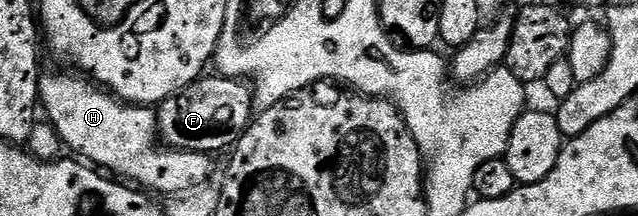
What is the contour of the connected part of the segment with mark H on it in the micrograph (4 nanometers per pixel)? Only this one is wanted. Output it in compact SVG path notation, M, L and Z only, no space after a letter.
M68 72L58 77L42 76L39 94L40 108L49 116L46 117L48 124L57 132L66 150L74 149L78 158L102 170L110 169L105 171L126 182L136 183L145 191L154 189L157 193L189 195L208 182L205 180L213 169L209 162L212 160L203 153L188 153L160 144L157 114L152 108L128 104L90 78Z

